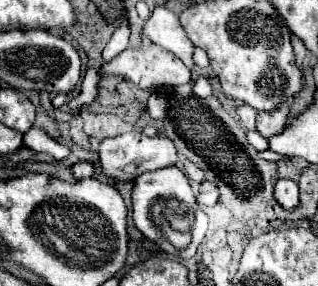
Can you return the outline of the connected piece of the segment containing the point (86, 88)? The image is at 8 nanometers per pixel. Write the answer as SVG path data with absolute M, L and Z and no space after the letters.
M94 67L94 69L88 69L88 71L86 71L86 77L84 77L84 81L82 81L80 97L76 97L69 103L71 108L77 109L80 105L92 103L92 101L98 97L98 69L100 69L100 67Z

